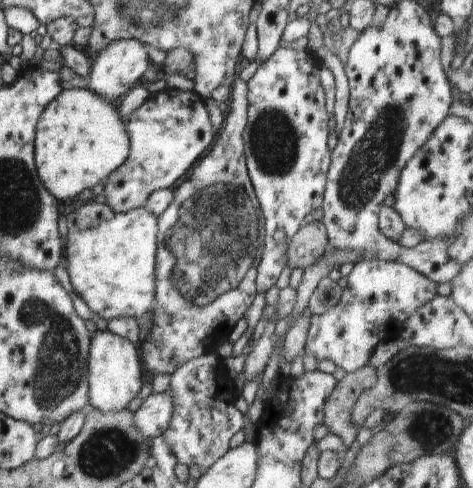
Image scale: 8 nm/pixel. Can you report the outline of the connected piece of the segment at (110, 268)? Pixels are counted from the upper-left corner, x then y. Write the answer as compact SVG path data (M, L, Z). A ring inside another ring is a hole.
M94 200L66 215L68 234L63 265L69 274L73 292L104 320L121 316L137 319L153 309L157 218L145 206L114 213L106 203Z

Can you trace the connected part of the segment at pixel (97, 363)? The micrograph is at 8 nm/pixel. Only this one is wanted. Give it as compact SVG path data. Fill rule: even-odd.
M108 329L96 331L91 337L88 353L89 404L102 412L126 409L143 386L141 380L142 362L138 346Z

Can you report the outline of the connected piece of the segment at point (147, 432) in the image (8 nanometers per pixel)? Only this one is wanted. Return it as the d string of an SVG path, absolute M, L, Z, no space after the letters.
M152 393L141 406L133 412L134 426L146 438L160 437L170 424L171 414L173 413L173 400L171 394Z

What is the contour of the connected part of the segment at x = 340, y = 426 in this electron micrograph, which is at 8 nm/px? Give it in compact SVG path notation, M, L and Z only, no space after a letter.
M369 362L336 383L334 392L327 398L323 415L323 423L329 432L336 434L345 448L350 448L357 436L357 430L351 423L350 415L353 404L365 390L374 386L377 372Z

